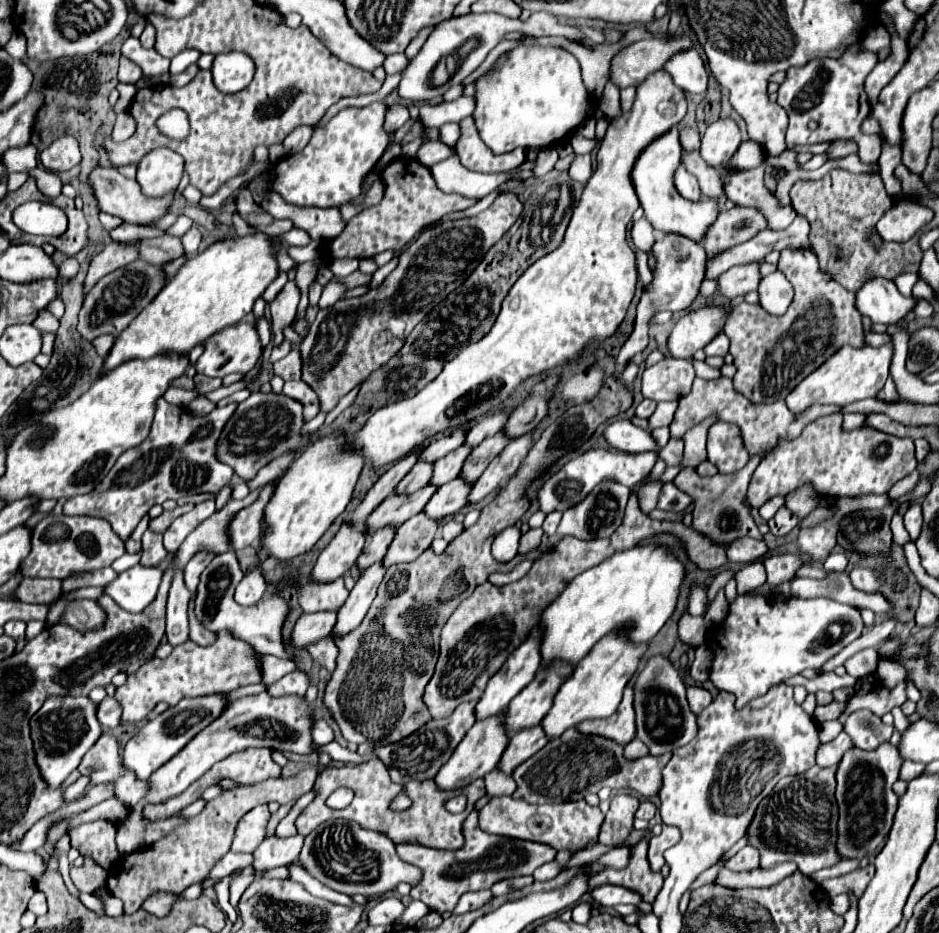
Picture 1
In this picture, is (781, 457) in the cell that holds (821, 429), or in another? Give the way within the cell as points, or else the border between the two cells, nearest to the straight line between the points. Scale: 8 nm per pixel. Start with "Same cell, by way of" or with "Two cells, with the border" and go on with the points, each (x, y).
Same cell, by way of (806, 446)

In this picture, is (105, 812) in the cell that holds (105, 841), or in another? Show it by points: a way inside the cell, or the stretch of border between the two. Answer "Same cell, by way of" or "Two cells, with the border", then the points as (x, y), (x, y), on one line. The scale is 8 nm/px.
Two cells, with the border (69, 834), (71, 829), (91, 821), (98, 821), (99, 819), (109, 821), (109, 823), (113, 823), (117, 828)

